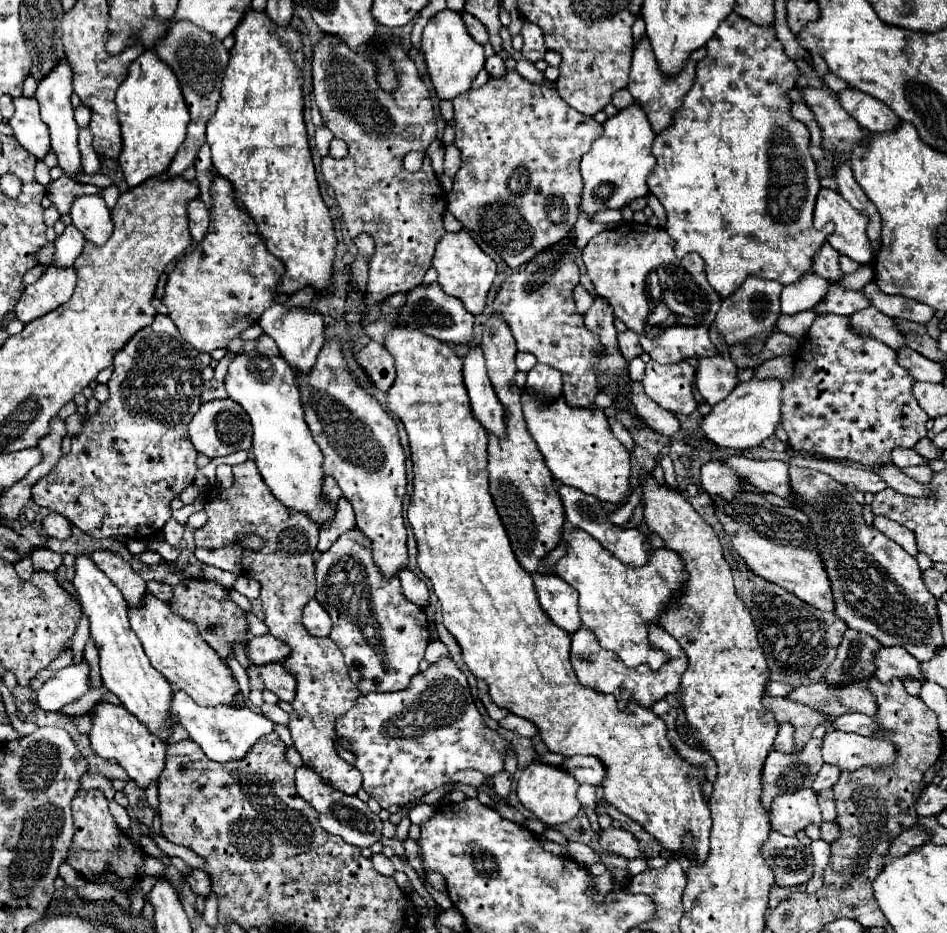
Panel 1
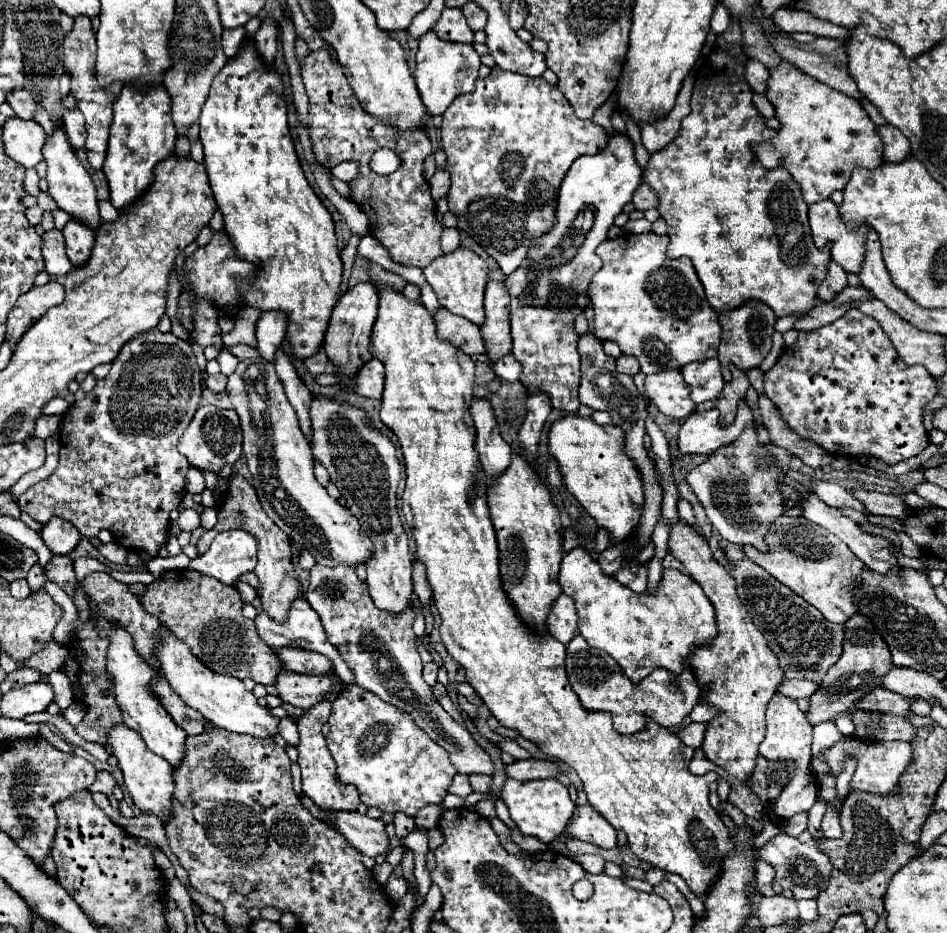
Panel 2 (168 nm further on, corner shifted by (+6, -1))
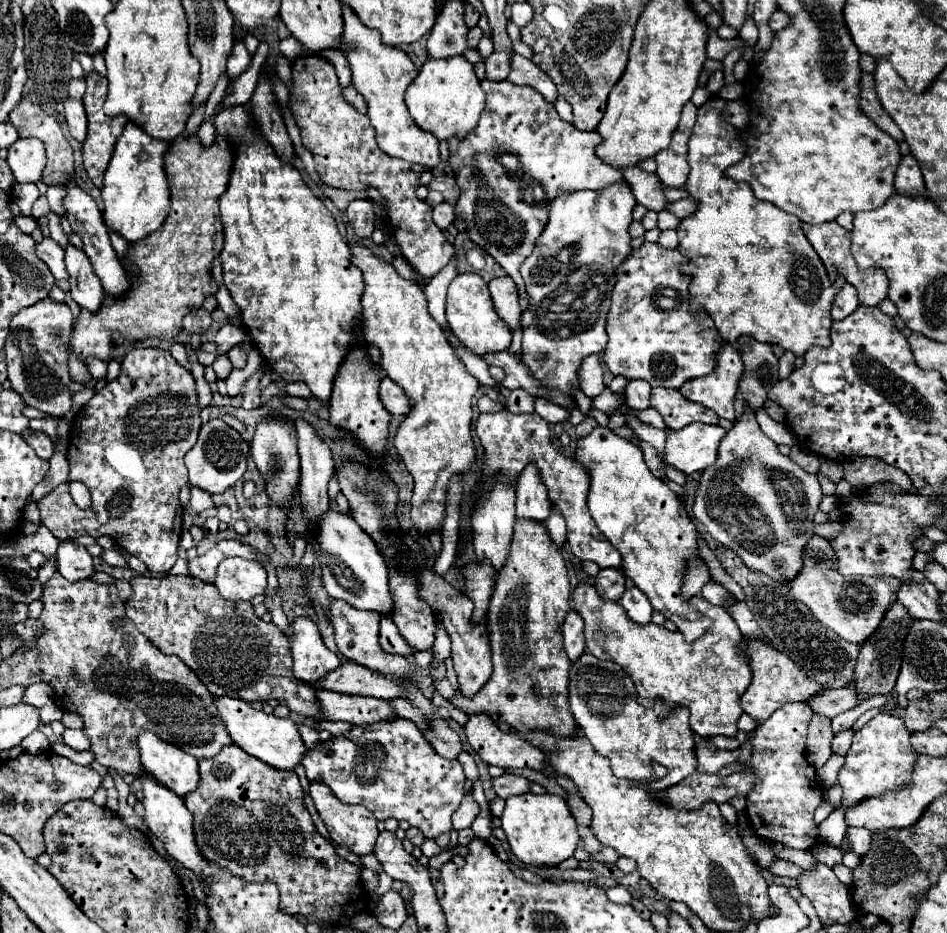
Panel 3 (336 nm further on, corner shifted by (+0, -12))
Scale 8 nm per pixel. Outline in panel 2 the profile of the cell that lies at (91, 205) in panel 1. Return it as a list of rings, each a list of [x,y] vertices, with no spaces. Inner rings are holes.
[[[74,218],[66,224],[62,234],[64,234],[68,260],[72,262],[72,266],[82,266],[90,258],[90,254],[92,254],[94,234],[84,224],[80,224]]]

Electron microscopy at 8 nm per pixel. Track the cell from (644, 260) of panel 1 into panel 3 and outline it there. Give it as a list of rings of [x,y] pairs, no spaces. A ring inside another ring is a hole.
[[[644,243],[640,249],[632,251],[632,257],[626,257],[618,265],[614,273],[616,285],[612,291],[612,305],[606,317],[608,345],[604,349],[604,361],[614,375],[624,375],[626,379],[644,379],[652,387],[680,389],[684,381],[708,375],[712,369],[716,369],[716,355],[724,341],[706,311],[690,311],[690,275],[680,273],[680,263],[684,263],[684,257],[676,249],[670,251],[658,243]]]

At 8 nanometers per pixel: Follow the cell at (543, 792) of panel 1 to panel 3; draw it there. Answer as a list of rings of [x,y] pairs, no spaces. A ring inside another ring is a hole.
[[[526,793],[508,797],[500,823],[508,837],[512,853],[526,865],[558,865],[560,861],[572,857],[580,839],[578,823],[568,807],[568,801],[552,793]]]

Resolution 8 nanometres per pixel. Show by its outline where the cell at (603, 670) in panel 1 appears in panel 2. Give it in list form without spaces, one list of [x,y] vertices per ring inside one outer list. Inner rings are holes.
[[[576,636],[566,646],[566,672],[572,690],[576,692],[578,700],[588,712],[610,712],[614,716],[614,728],[620,734],[634,734],[646,728],[646,718],[652,718],[654,722],[662,726],[680,726],[682,720],[692,712],[692,708],[698,704],[700,688],[696,686],[694,674],[690,668],[686,668],[682,674],[678,674],[680,686],[672,686],[670,678],[672,674],[666,670],[654,670],[650,676],[646,676],[640,684],[632,684],[626,674],[622,674],[618,662],[598,650],[586,644],[582,636]]]

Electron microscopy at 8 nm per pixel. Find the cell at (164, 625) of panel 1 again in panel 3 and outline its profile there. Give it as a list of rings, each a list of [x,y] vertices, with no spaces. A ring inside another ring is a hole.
[[[214,697],[214,705],[232,741],[248,755],[258,757],[276,769],[294,769],[294,765],[300,763],[300,753],[304,753],[306,747],[296,731],[296,723],[290,717],[280,719],[276,715],[266,715],[264,711],[254,709],[252,703],[236,697]]]

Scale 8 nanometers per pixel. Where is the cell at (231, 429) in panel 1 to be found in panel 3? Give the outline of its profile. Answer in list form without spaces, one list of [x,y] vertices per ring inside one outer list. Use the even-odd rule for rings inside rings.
[[[210,419],[208,423],[204,423],[200,427],[196,445],[184,457],[188,473],[190,473],[190,483],[212,495],[224,493],[238,479],[242,479],[242,475],[246,471],[248,455],[250,455],[250,443],[246,443],[238,431],[234,431],[222,419]]]

